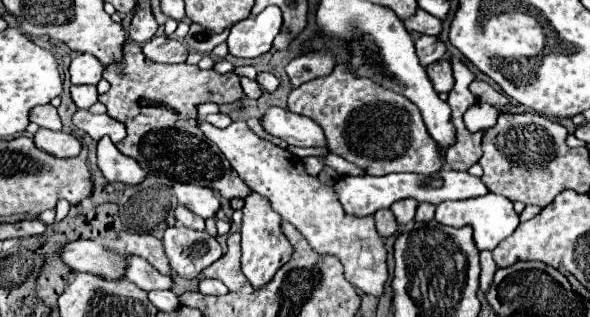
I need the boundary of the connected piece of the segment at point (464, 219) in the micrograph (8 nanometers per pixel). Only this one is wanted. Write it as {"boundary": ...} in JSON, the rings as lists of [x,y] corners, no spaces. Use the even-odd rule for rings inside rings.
{"boundary":[[[488,192],[482,198],[464,200],[464,204],[440,204],[436,208],[436,220],[440,224],[448,224],[448,226],[454,226],[454,228],[472,226],[472,230],[474,230],[474,242],[476,242],[476,248],[478,250],[494,250],[520,224],[518,214],[514,212],[512,202],[508,198],[498,196],[498,194],[492,194],[492,192]]]}

